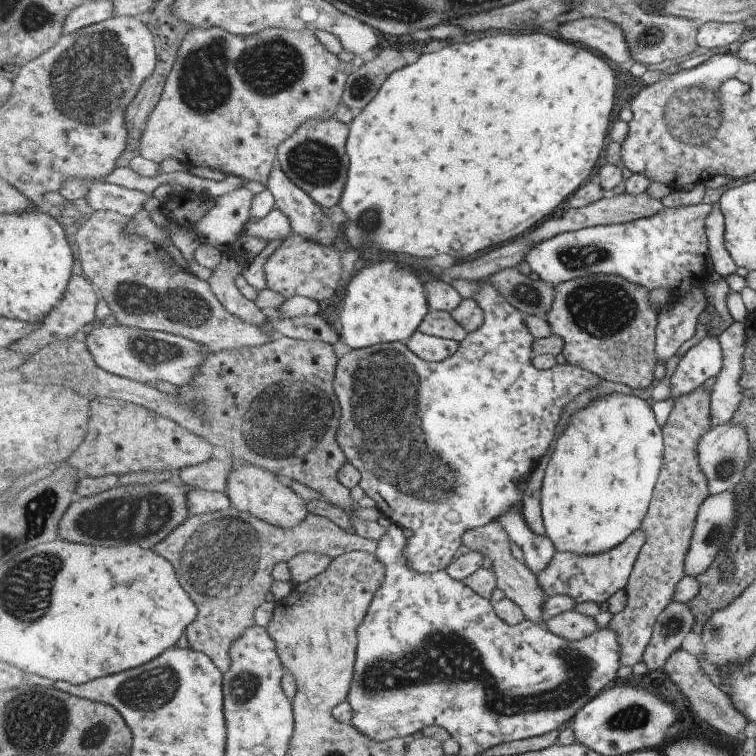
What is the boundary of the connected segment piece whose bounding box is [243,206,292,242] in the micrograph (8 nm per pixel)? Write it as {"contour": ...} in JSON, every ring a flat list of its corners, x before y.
{"contour":[[275,207,265,218,257,223,247,223,244,236,265,239,267,242,285,238,292,231,290,216,279,207]]}

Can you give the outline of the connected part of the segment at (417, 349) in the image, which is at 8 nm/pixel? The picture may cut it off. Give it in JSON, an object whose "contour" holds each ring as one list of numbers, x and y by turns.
{"contour":[[417,330,407,346,419,358,431,361,442,361,450,356,453,356,460,347,461,343,453,339,444,339,435,335,428,335]]}

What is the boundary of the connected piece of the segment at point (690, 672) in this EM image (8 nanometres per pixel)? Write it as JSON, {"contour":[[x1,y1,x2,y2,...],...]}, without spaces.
{"contour":[[682,647,676,650,667,659,663,671,670,677,670,680,683,696,687,698,689,706,701,719,720,732,724,732,727,736,731,736,737,742,743,743,745,746,742,746,742,748,746,747,749,740,745,737,745,726,747,726,749,720,736,709,732,698,711,682,711,678,705,674,699,660,691,652,687,652]]}

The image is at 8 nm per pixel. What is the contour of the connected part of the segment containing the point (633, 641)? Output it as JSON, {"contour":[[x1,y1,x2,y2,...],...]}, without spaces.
{"contour":[[699,387,694,393,680,397,674,412,663,426,666,458,653,501,641,525,646,532,646,541,625,588,626,607,614,614,605,627,618,634,623,666,635,666,642,661,645,649,654,637,655,621,673,602,678,584,687,575,686,554,690,549,699,509,710,496,707,477,699,462,698,442,711,429,711,395,711,389,707,391]]}

